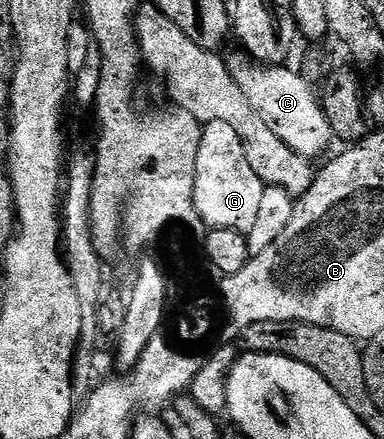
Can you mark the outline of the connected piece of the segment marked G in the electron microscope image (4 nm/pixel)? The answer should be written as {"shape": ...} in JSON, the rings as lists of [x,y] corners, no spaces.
{"shape":[[[219,120],[207,123],[199,148],[194,192],[200,222],[213,230],[252,230],[258,220],[258,212],[266,205],[264,193],[265,184],[258,172],[250,168],[250,160],[238,132],[234,132],[230,124],[221,124]]]}

